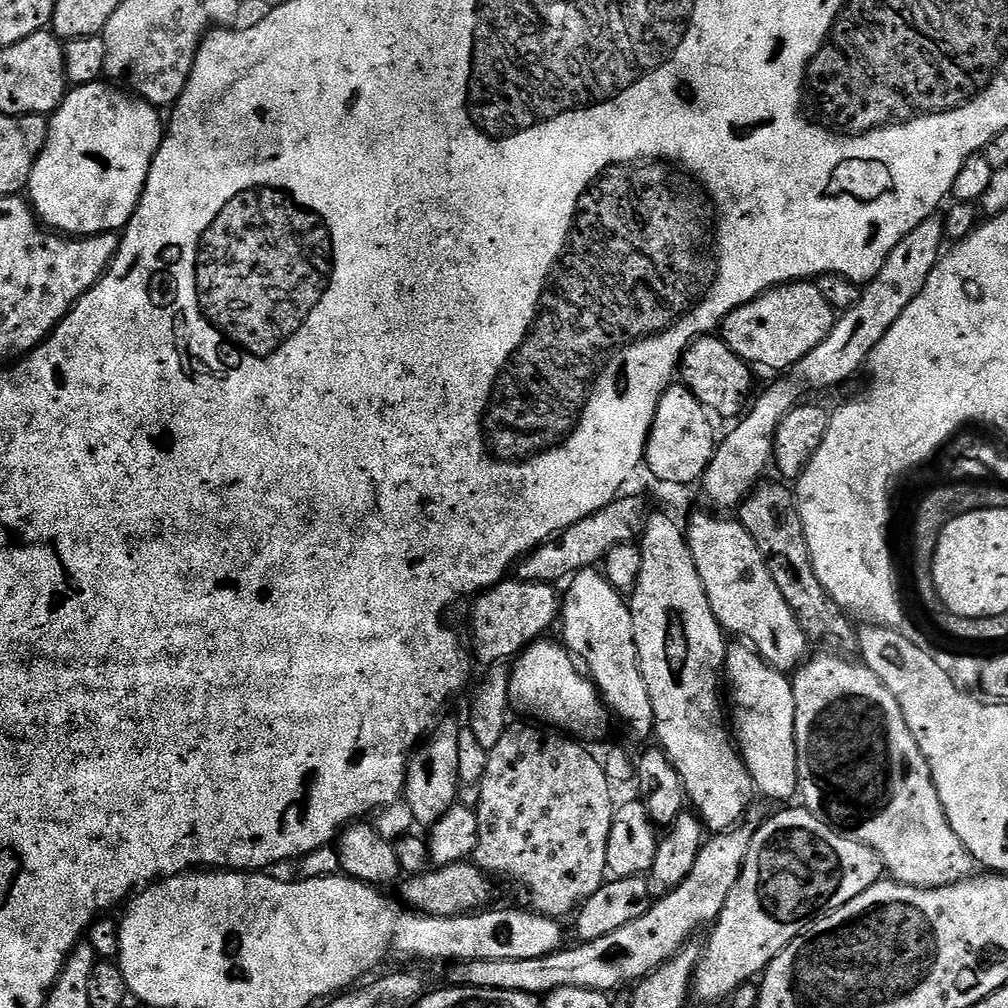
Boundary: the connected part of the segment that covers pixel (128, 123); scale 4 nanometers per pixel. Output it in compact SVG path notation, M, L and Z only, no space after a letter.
M97 82L72 88L64 97L64 101L56 107L48 120L48 137L40 156L34 162L34 170L30 170L30 178L26 189L27 199L32 205L32 211L36 213L41 225L47 226L53 232L59 232L65 236L97 236L103 232L119 233L138 210L138 202L144 193L144 187L150 174L150 166L160 149L160 143L164 141L165 125L160 124L160 116L157 105L148 104L135 94L129 94L123 87L113 86L108 82Z

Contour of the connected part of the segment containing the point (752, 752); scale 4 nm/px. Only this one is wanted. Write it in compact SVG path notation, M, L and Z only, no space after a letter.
M744 642L733 643L724 660L726 696L732 699L730 728L755 791L772 800L788 800L798 792L796 753L796 707L792 681L771 668L756 649Z

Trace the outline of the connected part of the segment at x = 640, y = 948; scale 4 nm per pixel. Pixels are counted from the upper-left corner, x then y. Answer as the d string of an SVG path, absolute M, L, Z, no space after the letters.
M748 822L741 823L728 831L713 835L701 848L698 858L694 862L694 870L686 874L686 878L677 888L665 892L653 903L642 918L634 918L622 930L614 930L614 934L606 934L602 938L594 938L587 942L577 943L577 948L561 947L559 952L551 952L542 958L494 958L493 960L461 960L453 963L448 972L447 983L452 986L466 988L493 988L494 990L514 990L515 992L528 992L537 998L553 992L558 988L585 988L605 994L612 994L615 988L623 984L635 985L649 976L650 973L675 956L685 944L693 939L699 928L707 929L715 924L716 919L722 914L722 906L726 906L726 898L730 890L734 890L734 882L738 882L742 866L746 862L746 854L750 850L753 825Z

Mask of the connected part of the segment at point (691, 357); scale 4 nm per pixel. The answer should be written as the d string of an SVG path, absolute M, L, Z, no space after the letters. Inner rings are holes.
M719 335L700 336L689 344L680 357L679 379L702 402L709 413L720 416L736 416L749 407L752 392L753 369ZM748 395L749 400L748 400ZM717 412L717 413L716 413Z

